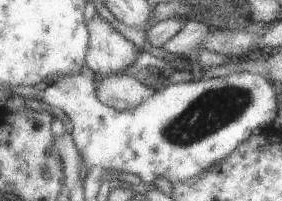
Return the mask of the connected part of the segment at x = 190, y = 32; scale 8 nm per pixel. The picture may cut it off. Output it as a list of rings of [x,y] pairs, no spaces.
[[[188,20],[167,42],[161,44],[161,49],[172,55],[183,55],[192,63],[197,63],[199,42],[207,34],[207,30],[219,30],[214,26],[207,26],[199,21]]]

